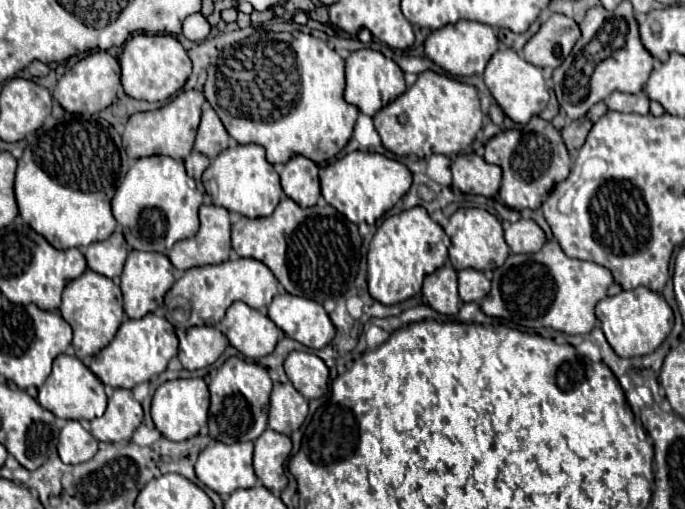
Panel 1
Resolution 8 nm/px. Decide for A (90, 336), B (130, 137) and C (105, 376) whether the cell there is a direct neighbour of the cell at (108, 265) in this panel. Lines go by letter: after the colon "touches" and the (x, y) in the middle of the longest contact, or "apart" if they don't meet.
A: touches (102, 274)
B: apart
C: apart

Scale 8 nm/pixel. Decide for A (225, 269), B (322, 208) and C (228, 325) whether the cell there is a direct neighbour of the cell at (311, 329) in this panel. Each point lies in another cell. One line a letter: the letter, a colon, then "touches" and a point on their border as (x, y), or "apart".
A: touches (272, 300)
B: touches (302, 296)
C: touches (273, 322)

